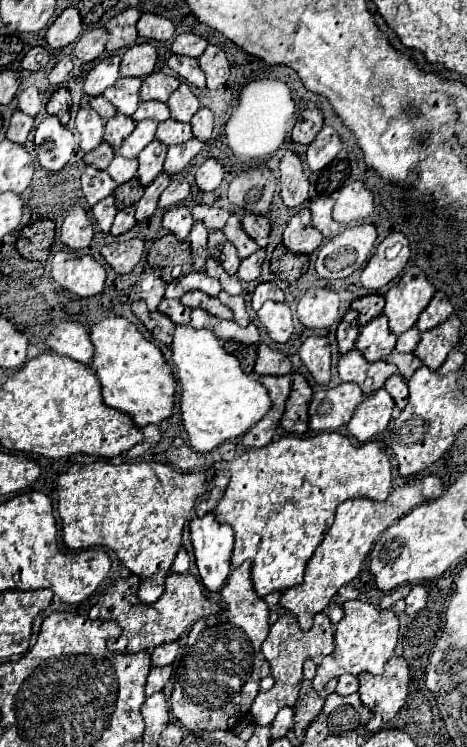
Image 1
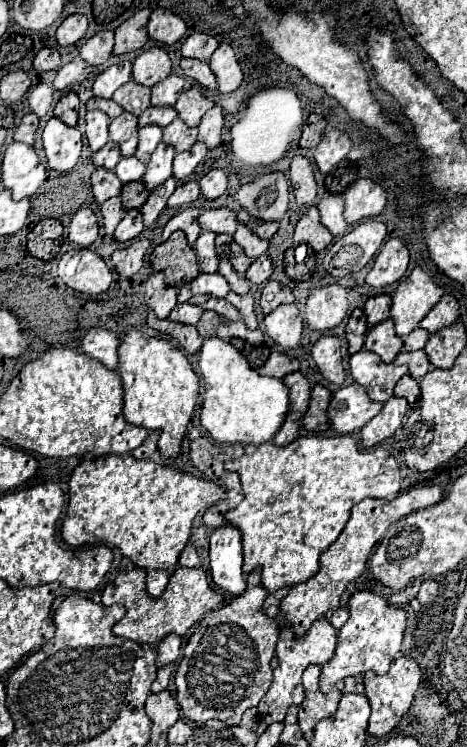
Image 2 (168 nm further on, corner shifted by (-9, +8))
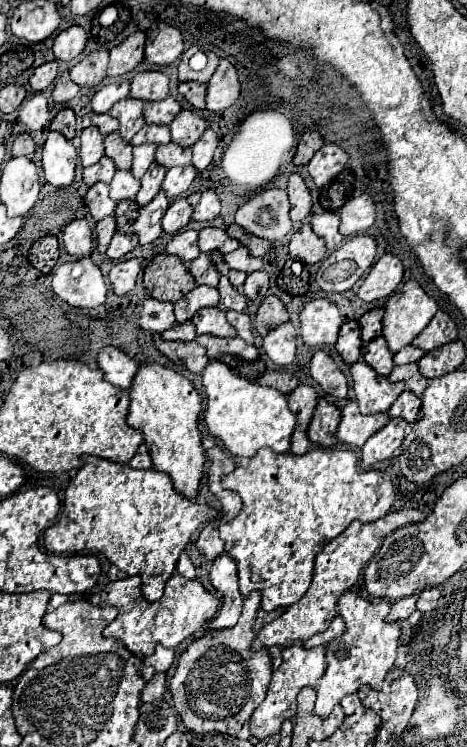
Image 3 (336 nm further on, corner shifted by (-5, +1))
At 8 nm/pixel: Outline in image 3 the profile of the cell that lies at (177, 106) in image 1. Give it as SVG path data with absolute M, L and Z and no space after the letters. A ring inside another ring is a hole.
M181 109L177 117L169 123L169 127L173 141L177 141L179 145L193 145L209 125L207 119L201 117L197 111Z

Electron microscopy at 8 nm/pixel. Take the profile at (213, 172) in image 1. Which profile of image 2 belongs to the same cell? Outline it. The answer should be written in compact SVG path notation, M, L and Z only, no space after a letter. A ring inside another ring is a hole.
M211 170L211 172L207 172L199 180L199 188L201 188L201 194L207 200L219 198L227 190L227 176L225 176L225 172L223 170Z

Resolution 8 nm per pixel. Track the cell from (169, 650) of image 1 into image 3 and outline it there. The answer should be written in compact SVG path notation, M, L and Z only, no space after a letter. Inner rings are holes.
M157 645L155 647L155 653L149 655L149 657L145 657L145 661L143 661L143 667L141 667L143 679L149 681L155 673L167 671L171 667L171 663L173 663L173 657L175 657L173 649L167 649L163 645Z

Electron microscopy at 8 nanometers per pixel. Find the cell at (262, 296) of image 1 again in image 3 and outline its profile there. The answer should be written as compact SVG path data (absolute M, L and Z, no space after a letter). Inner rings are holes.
M267 295L257 309L255 329L259 331L259 335L263 335L269 329L273 329L273 325L279 325L281 321L289 321L289 313L283 301L279 301L275 295Z

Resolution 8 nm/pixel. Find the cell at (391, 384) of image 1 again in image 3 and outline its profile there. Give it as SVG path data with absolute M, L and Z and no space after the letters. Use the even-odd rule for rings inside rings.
M405 389L395 403L389 407L387 415L389 417L403 417L409 423L415 423L419 419L419 407L421 407L421 399L417 395L413 395L409 389Z

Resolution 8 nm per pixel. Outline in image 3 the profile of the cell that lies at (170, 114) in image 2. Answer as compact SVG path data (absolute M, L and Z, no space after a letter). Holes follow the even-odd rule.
M143 125L141 131L131 139L131 145L141 145L141 143L169 143L171 141L171 131L167 125Z

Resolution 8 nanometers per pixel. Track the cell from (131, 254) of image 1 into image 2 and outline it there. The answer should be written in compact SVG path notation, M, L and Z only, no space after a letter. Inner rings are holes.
M135 238L135 240L127 242L121 250L117 250L111 256L115 272L125 276L125 278L131 278L133 274L137 274L143 266L143 258L145 258L145 252L147 252L149 244L151 242L147 238Z

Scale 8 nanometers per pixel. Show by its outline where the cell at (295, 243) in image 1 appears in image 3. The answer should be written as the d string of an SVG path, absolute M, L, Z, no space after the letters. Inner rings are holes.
M303 223L303 227L295 231L289 241L289 255L305 265L311 265L327 257L327 247L325 241L313 233L311 225Z

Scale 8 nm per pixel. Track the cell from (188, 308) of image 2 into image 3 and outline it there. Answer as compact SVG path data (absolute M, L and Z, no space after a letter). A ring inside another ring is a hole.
M185 321L185 323L175 323L171 329L161 333L161 337L169 339L169 341L193 341L197 337L197 333L193 329L193 323Z

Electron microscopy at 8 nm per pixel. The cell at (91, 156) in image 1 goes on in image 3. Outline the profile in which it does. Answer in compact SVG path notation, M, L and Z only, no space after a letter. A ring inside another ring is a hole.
M101 157L95 165L83 169L83 181L87 185L93 185L97 181L109 183L113 179L113 175L115 175L115 165L113 165L111 157Z

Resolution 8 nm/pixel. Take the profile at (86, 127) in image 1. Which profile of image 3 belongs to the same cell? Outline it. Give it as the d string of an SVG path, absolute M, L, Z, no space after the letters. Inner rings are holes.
M95 125L85 127L81 131L81 147L79 147L79 157L81 157L81 165L93 165L103 157L103 135L99 133L99 129Z

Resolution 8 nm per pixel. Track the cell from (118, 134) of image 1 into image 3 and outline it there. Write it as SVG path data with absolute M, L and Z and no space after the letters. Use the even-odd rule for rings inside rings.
M117 131L105 137L105 155L115 161L117 169L131 169L131 159L133 159L131 149L133 147L127 141L123 141L123 137L119 137Z

